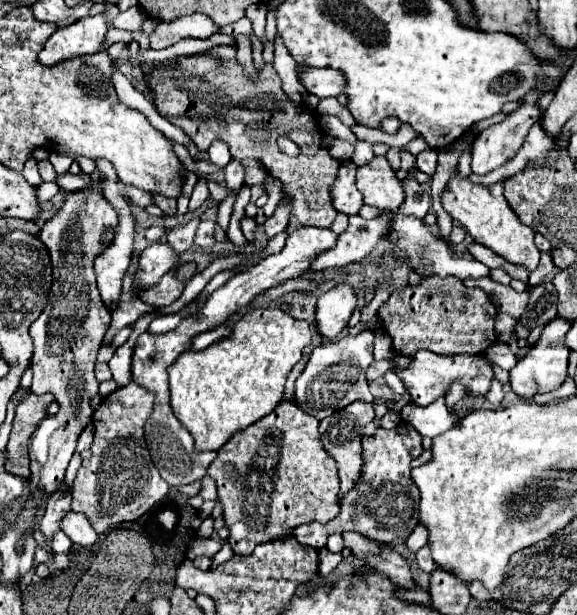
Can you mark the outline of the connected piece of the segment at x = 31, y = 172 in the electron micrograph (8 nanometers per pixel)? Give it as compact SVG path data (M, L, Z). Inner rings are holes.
M30 158L30 160L26 162L26 166L24 166L22 174L24 174L24 178L26 178L32 186L40 186L40 184L44 182L44 180L40 178L40 174L38 174L38 164L36 164L36 160L34 160L34 158Z

